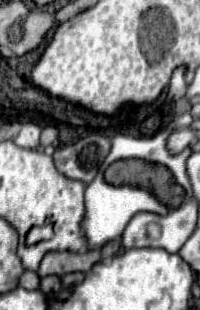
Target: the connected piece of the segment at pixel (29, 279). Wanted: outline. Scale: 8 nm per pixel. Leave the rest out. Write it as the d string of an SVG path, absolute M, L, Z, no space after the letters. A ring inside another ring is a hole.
M25 271L23 275L21 275L21 279L19 279L19 285L23 287L23 289L37 289L39 287L39 275L37 273L33 273L33 271Z

